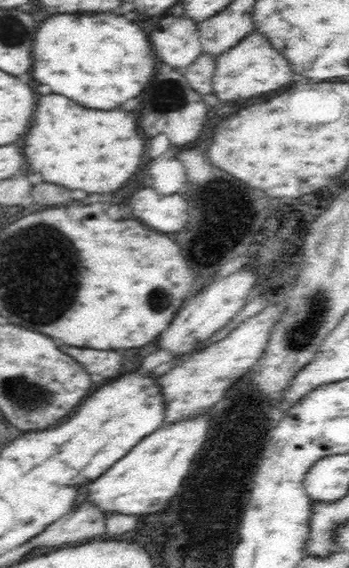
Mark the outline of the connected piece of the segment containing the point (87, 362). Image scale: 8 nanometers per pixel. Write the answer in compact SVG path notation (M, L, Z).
M61 346L61 350L81 362L89 374L97 374L99 378L115 378L121 374L123 358L115 350L93 350L73 346Z

